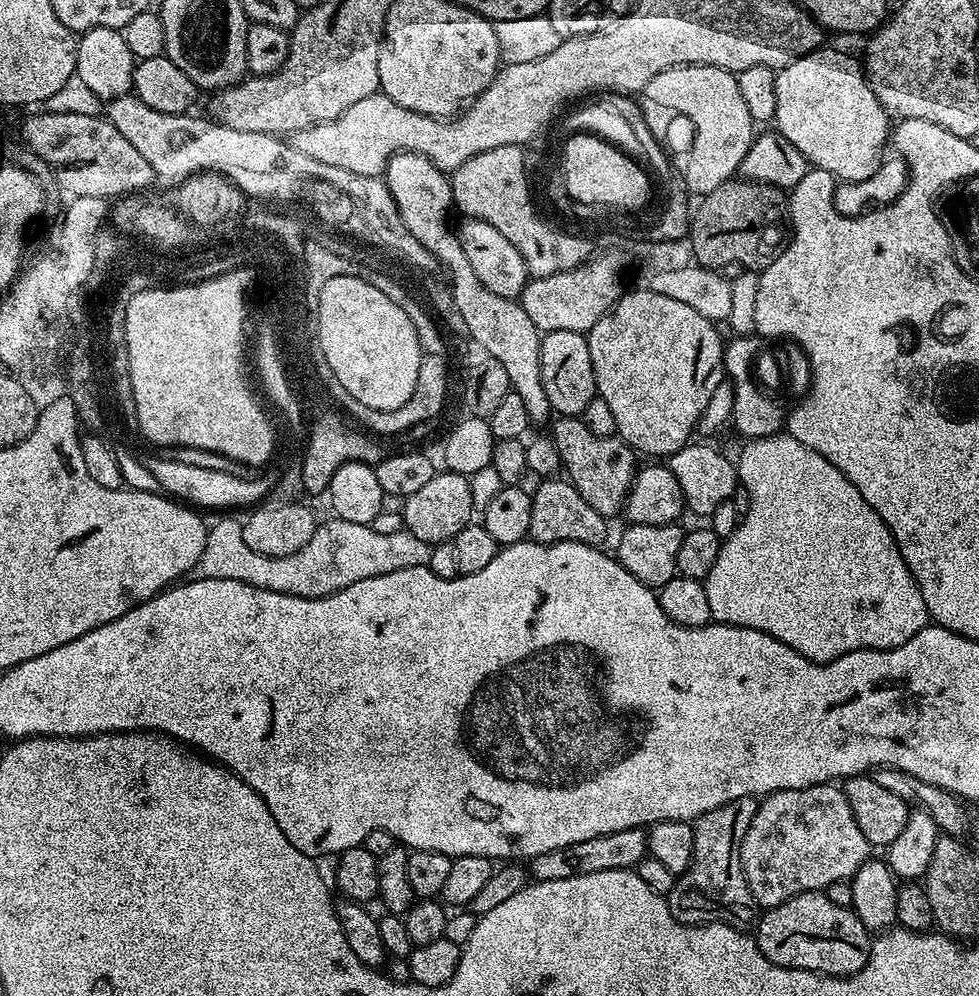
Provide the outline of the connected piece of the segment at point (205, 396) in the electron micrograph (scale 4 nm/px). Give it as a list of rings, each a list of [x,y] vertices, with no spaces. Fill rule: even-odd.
[[[240,274],[218,275],[207,282],[185,283],[184,292],[168,292],[172,290],[155,290],[140,295],[132,303],[132,375],[129,380],[135,388],[136,415],[134,424],[144,428],[148,436],[156,444],[175,446],[177,444],[193,444],[198,450],[214,450],[223,452],[226,458],[234,458],[248,463],[252,469],[259,469],[263,460],[272,456],[272,425],[273,421],[265,416],[260,416],[260,409],[252,408],[252,396],[244,392],[244,377],[242,369],[236,368],[236,308],[245,299],[244,291],[248,288],[248,280]]]

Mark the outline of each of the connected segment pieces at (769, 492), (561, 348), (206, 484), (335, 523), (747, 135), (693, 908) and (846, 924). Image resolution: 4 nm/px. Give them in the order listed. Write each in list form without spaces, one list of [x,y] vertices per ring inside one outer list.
[[[781,430],[772,436],[757,436],[749,439],[748,444],[740,452],[738,459],[738,484],[748,495],[748,509],[743,509],[740,517],[740,524],[721,543],[718,550],[718,559],[714,561],[714,567],[710,570],[708,577],[702,581],[706,590],[706,598],[710,602],[710,614],[712,620],[718,624],[729,624],[730,626],[742,626],[750,630],[762,630],[782,642],[786,646],[793,648],[798,654],[802,654],[808,660],[813,660],[816,664],[825,664],[834,658],[842,658],[842,654],[850,654],[854,650],[863,648],[897,648],[902,646],[902,642],[910,642],[918,630],[929,627],[930,617],[926,610],[926,602],[922,602],[922,590],[918,590],[916,580],[910,574],[906,562],[896,545],[896,539],[890,534],[886,522],[858,494],[858,490],[822,454],[810,450],[810,446],[802,446],[798,438],[789,436],[787,431]]]
[[[554,330],[543,333],[540,337],[540,357],[542,358],[542,387],[546,390],[546,398],[550,398],[553,413],[560,418],[583,417],[586,406],[590,406],[590,402],[597,395],[594,362],[590,362],[587,335],[574,330]]]
[[[144,456],[142,460],[144,466],[148,468],[149,472],[154,474],[154,478],[156,478],[156,481],[160,486],[160,490],[177,501],[202,510],[205,510],[204,508],[228,508],[224,510],[234,510],[232,508],[236,506],[247,505],[246,507],[249,507],[255,505],[256,503],[263,501],[267,495],[269,495],[270,491],[275,487],[279,479],[279,475],[275,473],[266,475],[264,480],[258,478],[258,476],[248,477],[243,480],[242,478],[238,478],[236,475],[226,474],[222,471],[201,469],[198,466],[183,465],[182,462],[174,462],[166,456],[162,456],[160,458],[156,458],[154,456]]]
[[[232,514],[225,516],[228,516],[225,520],[209,527],[206,550],[194,569],[201,580],[230,578],[234,582],[246,582],[250,586],[313,600],[341,592],[346,586],[354,586],[354,582],[362,582],[362,578],[374,578],[410,566],[427,566],[432,553],[431,544],[422,542],[422,538],[414,538],[407,530],[378,534],[367,524],[331,518],[325,524],[324,521],[317,523],[314,538],[310,538],[302,550],[289,556],[267,556],[246,546],[239,519],[235,520]]]
[[[681,64],[678,68],[667,68],[654,74],[643,91],[652,92],[660,104],[672,104],[672,108],[680,108],[680,112],[688,112],[688,116],[696,120],[700,136],[696,136],[696,152],[692,152],[688,177],[682,184],[689,193],[696,195],[697,192],[700,198],[718,190],[718,186],[739,173],[742,158],[746,158],[754,139],[754,121],[749,112],[734,106],[734,101],[742,98],[742,93],[735,87],[736,77],[731,72],[705,64]]]
[[[747,796],[746,798],[738,798],[737,800],[732,800],[729,804],[723,804],[722,806],[718,806],[714,810],[710,810],[706,814],[702,814],[699,816],[696,821],[692,824],[692,829],[694,830],[694,854],[692,855],[692,861],[690,862],[690,866],[685,872],[676,877],[676,884],[669,890],[668,895],[666,897],[668,902],[668,909],[670,910],[670,914],[678,923],[680,924],[725,924],[726,926],[730,926],[731,928],[739,928],[741,930],[747,929],[749,926],[757,919],[758,916],[758,905],[755,900],[752,899],[752,895],[750,894],[750,890],[746,886],[746,878],[744,877],[744,871],[742,870],[742,862],[740,861],[740,847],[742,846],[742,838],[746,834],[746,830],[750,826],[750,822],[754,818],[754,814],[756,813],[756,806],[758,800],[755,796]]]
[[[823,891],[803,892],[767,909],[755,928],[754,939],[762,954],[783,968],[810,970],[822,976],[853,976],[872,955],[873,937],[866,925],[851,908],[830,902]]]

